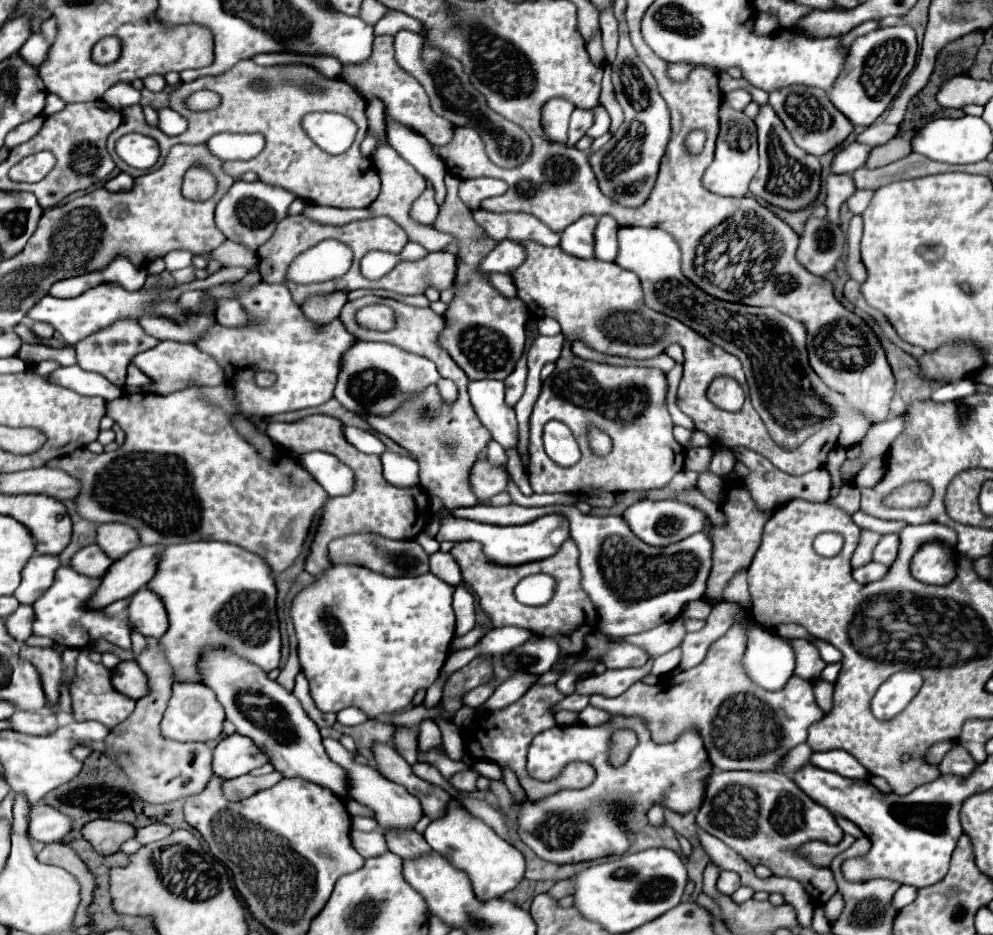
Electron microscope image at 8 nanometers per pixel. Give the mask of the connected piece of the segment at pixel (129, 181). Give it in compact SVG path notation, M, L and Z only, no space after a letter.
M120 173L120 175L112 177L104 187L108 191L130 191L134 187L134 177L130 177L128 173Z

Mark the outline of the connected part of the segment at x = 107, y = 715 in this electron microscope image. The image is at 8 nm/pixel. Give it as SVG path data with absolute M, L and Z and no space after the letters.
M82 649L76 665L76 679L70 685L70 695L72 695L72 713L76 721L98 721L106 725L108 729L114 729L118 723L130 717L134 711L134 699L118 693L112 685L112 671L106 669L102 663L90 661L90 649Z

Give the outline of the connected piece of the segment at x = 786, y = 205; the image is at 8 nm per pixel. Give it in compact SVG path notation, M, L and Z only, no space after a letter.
M762 105L758 117L754 119L758 127L758 145L760 145L760 169L750 181L750 193L758 199L764 199L770 205L776 205L786 211L800 211L812 205L820 193L822 185L822 165L818 157L802 151L786 131L784 123L778 119L770 105Z

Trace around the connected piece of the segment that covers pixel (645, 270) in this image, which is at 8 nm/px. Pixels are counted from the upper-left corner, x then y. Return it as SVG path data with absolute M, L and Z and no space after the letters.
M658 227L618 229L616 263L642 279L646 305L682 321L698 333L722 333L722 347L742 361L754 409L780 447L794 449L814 431L830 423L842 427L844 445L856 445L868 433L870 423L844 399L844 395L826 387L826 383L812 371L806 353L804 325L788 315L772 315L770 307L748 307L704 293L684 277L680 255L676 239Z

